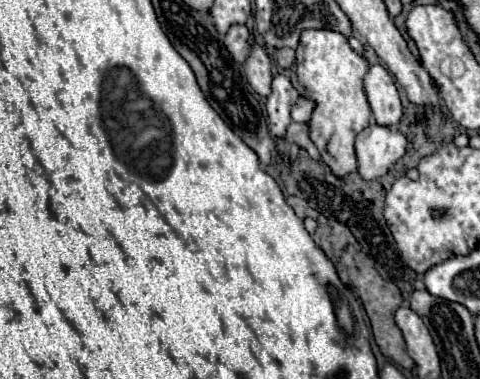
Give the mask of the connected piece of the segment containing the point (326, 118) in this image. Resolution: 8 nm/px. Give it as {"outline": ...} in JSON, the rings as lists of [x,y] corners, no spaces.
{"outline":[[[303,29],[297,45],[295,71],[290,76],[292,85],[303,97],[313,97],[317,107],[309,121],[311,139],[319,147],[321,155],[333,157],[331,169],[337,175],[347,175],[357,169],[355,159],[355,135],[369,125],[371,107],[363,91],[363,77],[369,63],[363,55],[355,53],[349,45],[349,37],[331,29]]]}

